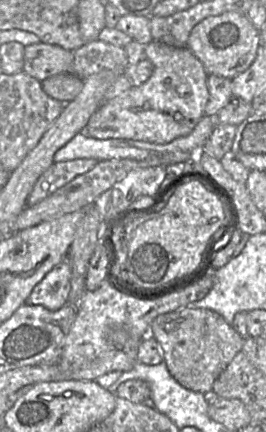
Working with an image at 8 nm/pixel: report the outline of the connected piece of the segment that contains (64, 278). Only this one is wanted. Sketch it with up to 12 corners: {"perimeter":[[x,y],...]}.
{"perimeter":[[67,258],[33,288],[25,303],[59,310],[68,301]]}

